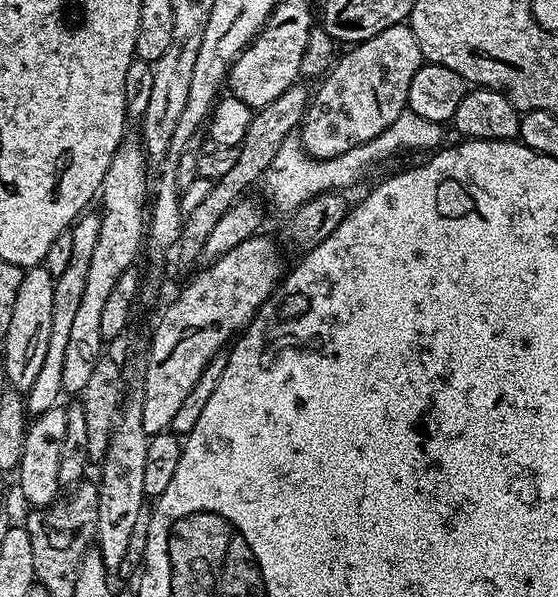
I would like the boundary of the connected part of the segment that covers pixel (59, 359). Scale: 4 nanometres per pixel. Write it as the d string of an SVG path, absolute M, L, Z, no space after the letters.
M94 212L82 213L81 217L73 223L71 260L63 274L55 278L52 290L55 292L55 300L51 308L51 336L47 344L47 356L43 356L43 368L34 374L28 383L27 409L30 415L36 416L54 409L57 402L63 398L63 360L67 360L67 336L71 336L71 324L75 320L75 312L79 308L79 299L83 296L83 288L87 284L87 268L91 264L91 255L95 253L95 240L99 240L99 228L101 227L101 215Z

